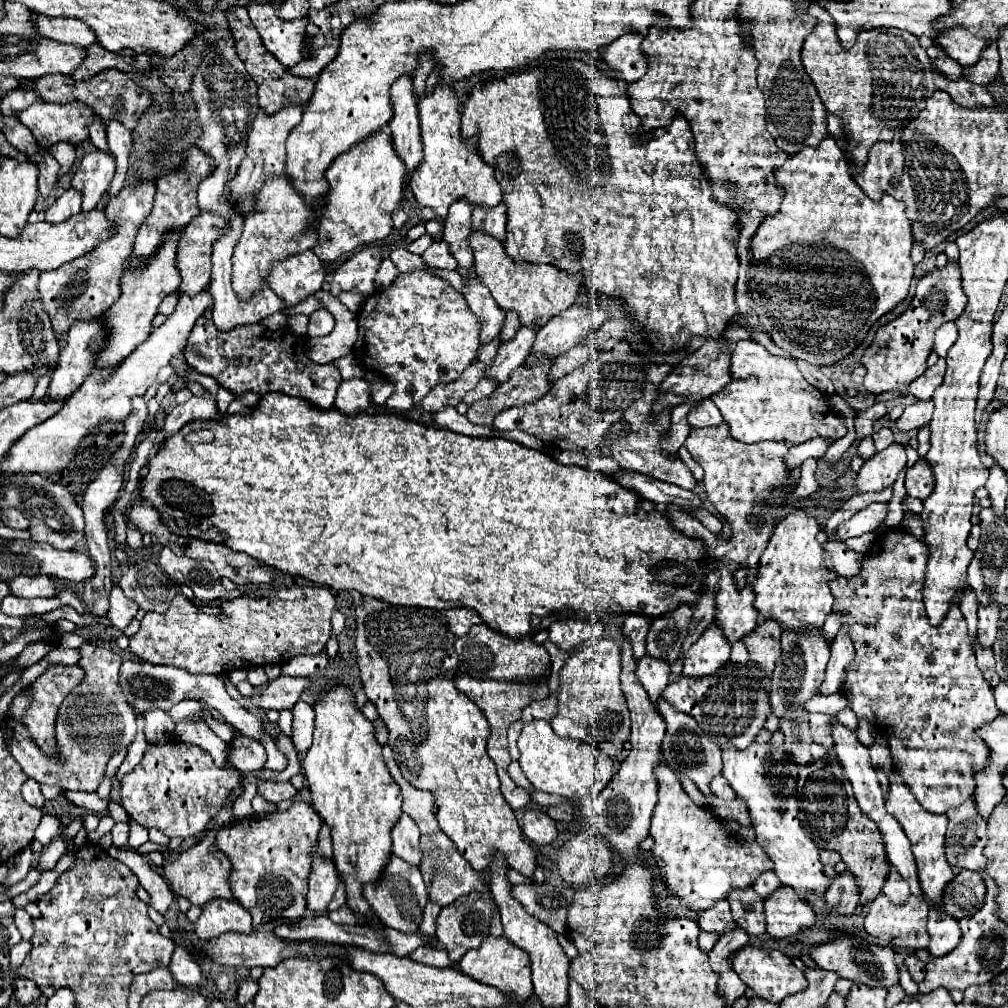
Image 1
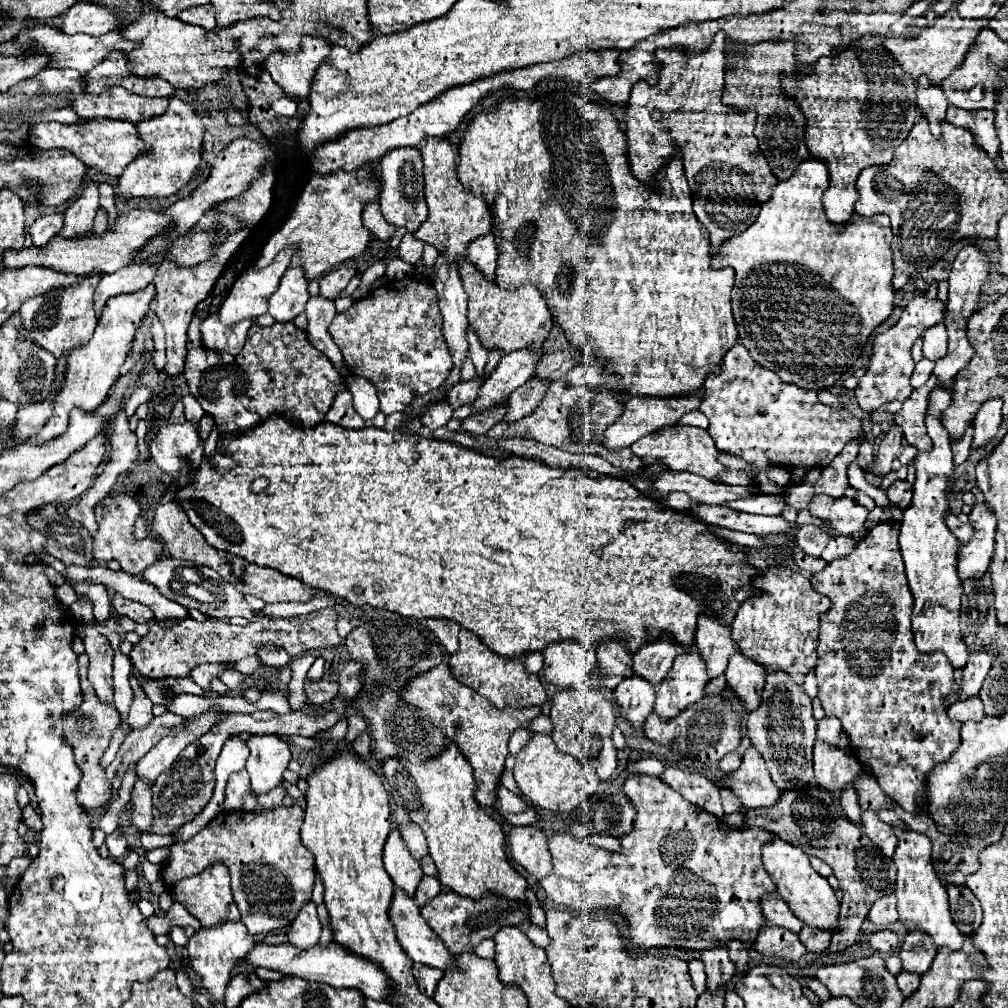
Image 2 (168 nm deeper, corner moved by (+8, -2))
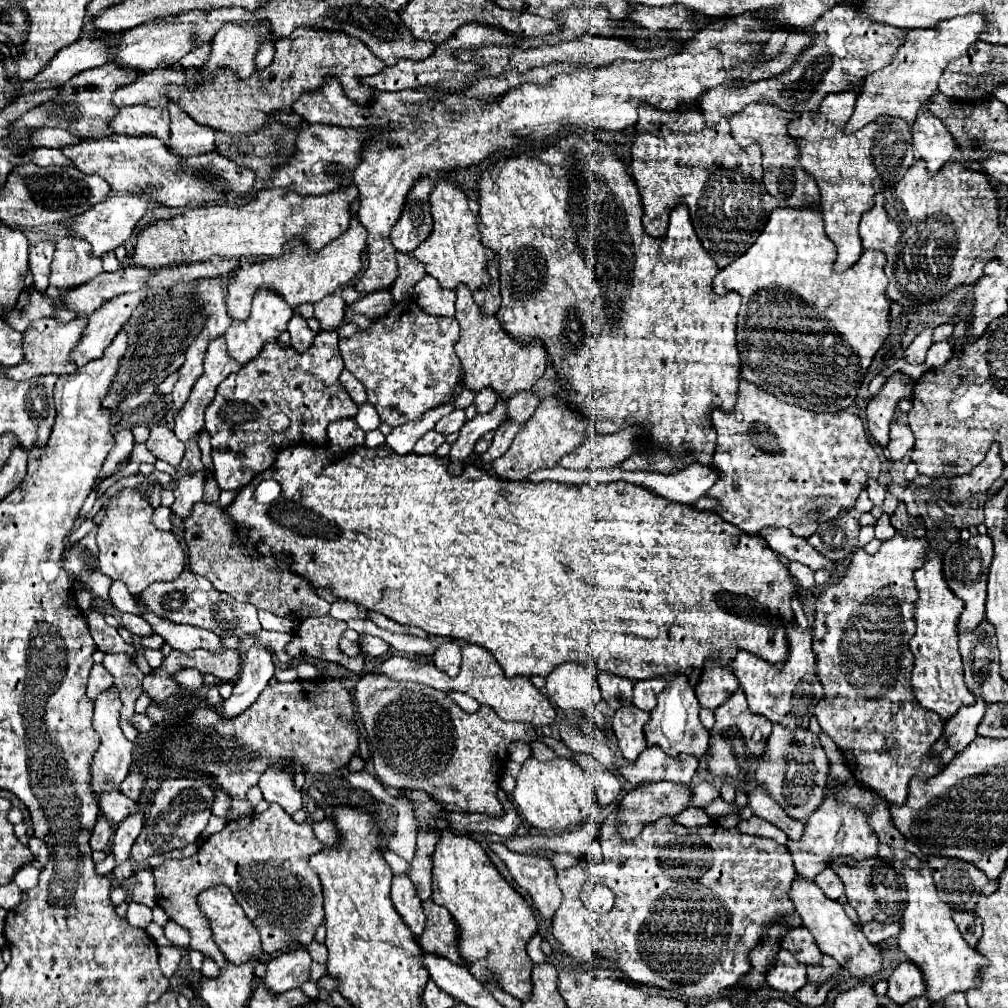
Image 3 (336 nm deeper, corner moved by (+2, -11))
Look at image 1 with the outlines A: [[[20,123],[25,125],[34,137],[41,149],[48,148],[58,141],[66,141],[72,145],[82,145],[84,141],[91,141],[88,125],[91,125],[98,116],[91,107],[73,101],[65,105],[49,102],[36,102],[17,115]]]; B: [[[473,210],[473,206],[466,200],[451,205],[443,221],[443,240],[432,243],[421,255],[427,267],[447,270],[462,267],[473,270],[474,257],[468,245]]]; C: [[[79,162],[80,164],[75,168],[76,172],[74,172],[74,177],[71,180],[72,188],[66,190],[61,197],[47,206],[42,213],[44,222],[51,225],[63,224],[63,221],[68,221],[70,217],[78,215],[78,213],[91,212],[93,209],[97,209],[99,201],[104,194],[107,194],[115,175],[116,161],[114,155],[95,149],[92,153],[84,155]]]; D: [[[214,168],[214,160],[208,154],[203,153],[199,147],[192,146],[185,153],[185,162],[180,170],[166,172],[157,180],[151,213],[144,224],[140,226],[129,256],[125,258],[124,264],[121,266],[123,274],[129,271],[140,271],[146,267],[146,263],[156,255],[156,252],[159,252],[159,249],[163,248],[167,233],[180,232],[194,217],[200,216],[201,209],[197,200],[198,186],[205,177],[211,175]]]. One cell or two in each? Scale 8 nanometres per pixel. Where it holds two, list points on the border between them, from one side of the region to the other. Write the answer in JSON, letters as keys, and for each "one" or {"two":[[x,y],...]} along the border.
{"A":"one","B":{"two":[[443,239],[448,245],[448,252],[458,266]]},"C":{"two":[[72,188],[80,194],[81,211]]},"D":"one"}

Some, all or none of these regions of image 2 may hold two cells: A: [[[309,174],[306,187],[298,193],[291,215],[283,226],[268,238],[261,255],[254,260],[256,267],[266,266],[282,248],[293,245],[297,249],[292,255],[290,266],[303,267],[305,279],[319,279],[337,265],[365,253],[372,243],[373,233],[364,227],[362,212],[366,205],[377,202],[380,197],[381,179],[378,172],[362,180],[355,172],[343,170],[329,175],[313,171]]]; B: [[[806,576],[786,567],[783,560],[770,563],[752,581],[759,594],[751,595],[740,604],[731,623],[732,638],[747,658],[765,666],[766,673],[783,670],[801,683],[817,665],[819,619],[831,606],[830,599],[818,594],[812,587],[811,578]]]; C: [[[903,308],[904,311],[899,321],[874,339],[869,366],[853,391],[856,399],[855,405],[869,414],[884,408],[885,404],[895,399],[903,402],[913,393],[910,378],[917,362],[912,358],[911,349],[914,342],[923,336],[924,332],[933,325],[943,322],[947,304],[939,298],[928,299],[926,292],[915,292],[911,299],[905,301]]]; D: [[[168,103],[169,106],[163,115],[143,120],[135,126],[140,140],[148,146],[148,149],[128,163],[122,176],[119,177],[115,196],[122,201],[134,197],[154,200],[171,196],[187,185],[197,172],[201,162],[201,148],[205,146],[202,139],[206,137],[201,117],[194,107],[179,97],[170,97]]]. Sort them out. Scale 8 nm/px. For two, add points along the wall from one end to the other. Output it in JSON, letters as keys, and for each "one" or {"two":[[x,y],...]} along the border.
{"A":"one","B":"one","C":"one","D":"one"}

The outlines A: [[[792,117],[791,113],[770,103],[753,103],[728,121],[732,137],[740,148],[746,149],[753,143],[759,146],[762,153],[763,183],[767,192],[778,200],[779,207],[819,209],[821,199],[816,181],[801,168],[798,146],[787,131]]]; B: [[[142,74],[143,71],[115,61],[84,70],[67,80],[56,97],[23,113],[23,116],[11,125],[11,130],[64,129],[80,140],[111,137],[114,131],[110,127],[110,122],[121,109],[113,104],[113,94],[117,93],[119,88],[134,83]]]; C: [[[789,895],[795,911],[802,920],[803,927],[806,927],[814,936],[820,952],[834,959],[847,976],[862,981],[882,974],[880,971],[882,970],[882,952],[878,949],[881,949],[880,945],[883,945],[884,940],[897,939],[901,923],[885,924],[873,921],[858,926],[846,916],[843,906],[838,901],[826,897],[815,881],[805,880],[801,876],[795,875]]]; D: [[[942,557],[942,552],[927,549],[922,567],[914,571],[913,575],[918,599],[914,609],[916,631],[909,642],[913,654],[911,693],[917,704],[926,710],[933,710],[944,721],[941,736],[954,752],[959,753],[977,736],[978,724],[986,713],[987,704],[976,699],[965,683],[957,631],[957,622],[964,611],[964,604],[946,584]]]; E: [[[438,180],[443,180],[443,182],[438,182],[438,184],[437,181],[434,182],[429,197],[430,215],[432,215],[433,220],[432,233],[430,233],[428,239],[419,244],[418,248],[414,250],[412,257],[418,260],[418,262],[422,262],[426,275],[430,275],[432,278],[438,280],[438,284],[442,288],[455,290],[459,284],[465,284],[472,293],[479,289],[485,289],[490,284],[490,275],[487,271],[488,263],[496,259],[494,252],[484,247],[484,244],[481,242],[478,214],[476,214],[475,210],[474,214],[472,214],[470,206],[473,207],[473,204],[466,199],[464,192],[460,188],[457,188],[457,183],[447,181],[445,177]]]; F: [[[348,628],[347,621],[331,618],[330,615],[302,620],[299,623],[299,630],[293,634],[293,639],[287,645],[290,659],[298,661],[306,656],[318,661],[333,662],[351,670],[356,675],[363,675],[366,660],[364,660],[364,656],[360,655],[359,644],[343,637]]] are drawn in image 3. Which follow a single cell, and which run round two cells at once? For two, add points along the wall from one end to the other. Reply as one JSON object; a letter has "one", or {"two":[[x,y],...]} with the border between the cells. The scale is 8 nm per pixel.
{"A":"one","B":"one","C":{"two":[[859,926],[862,933],[872,943],[879,945]]},"D":{"two":[[977,699],[970,705],[961,706],[944,722]]},"E":"one","F":{"two":[[343,637],[337,644],[337,647],[347,655],[359,655]]}}

